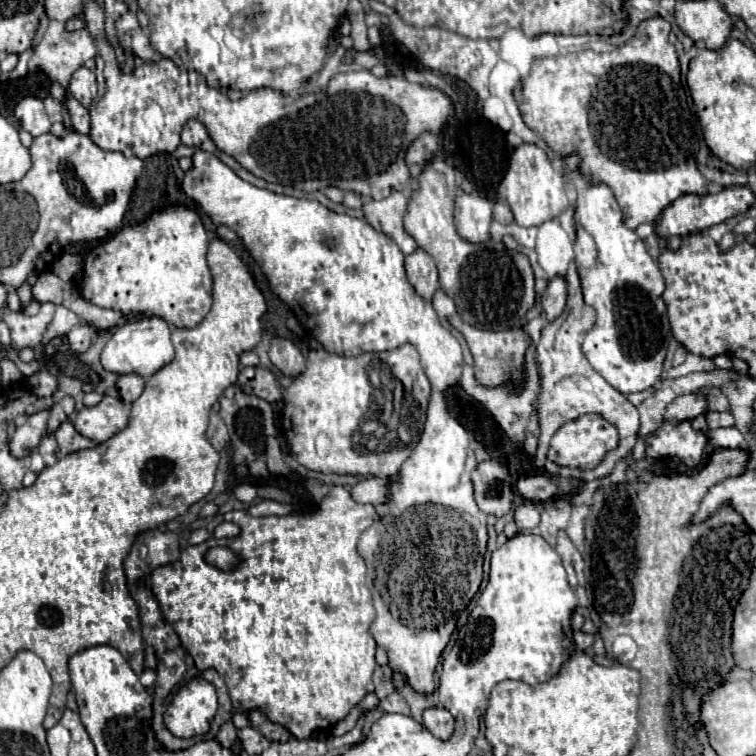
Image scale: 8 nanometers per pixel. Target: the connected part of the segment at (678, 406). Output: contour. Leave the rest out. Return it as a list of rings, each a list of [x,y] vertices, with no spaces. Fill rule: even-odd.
[[[687,393],[675,397],[665,413],[665,419],[669,423],[679,423],[683,419],[693,419],[707,411],[707,399],[703,393]]]

